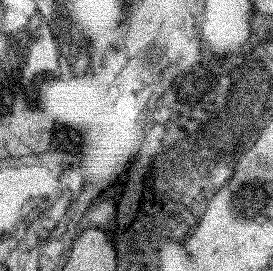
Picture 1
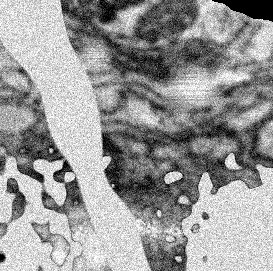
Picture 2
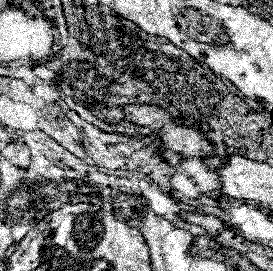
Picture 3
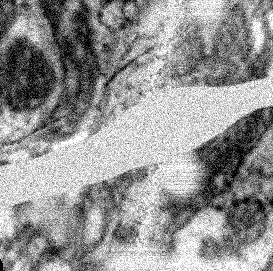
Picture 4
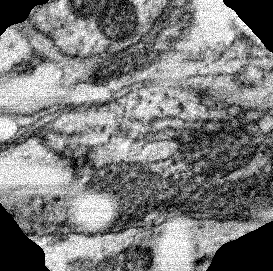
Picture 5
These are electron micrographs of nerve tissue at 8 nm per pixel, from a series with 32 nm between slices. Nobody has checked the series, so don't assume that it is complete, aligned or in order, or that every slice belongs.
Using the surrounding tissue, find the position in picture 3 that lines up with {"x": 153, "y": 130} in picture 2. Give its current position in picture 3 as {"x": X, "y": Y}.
{"x": 135, "y": 137}

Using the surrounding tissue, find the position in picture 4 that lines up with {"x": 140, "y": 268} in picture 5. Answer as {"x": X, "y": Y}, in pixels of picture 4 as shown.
{"x": 257, "y": 217}

